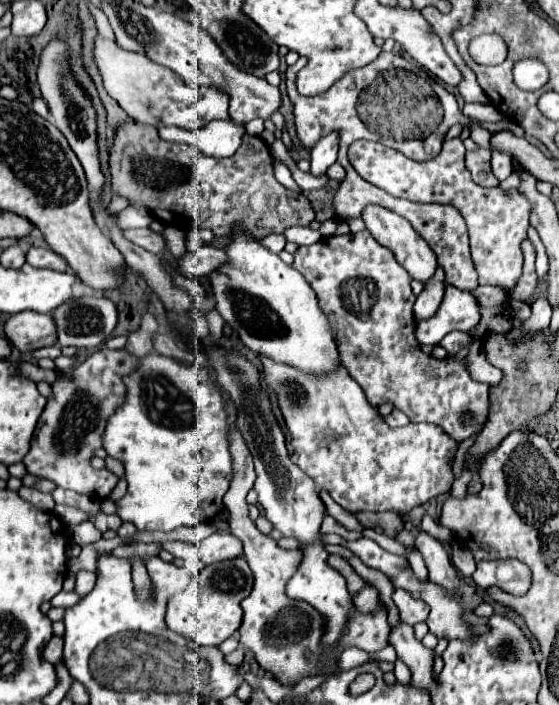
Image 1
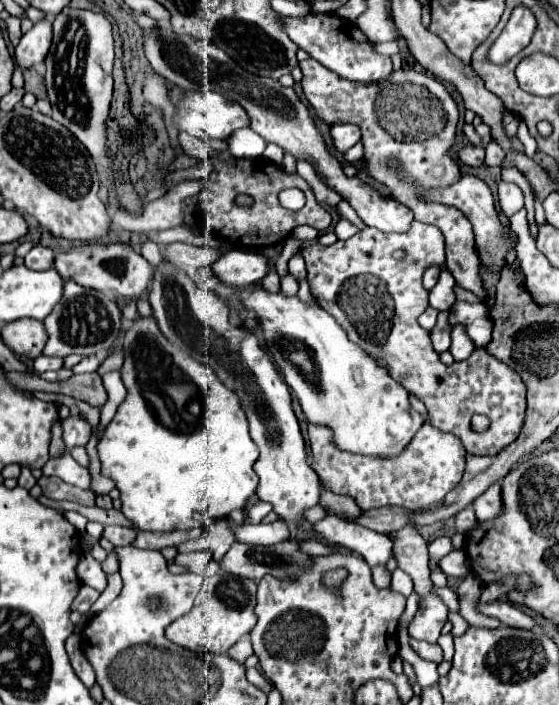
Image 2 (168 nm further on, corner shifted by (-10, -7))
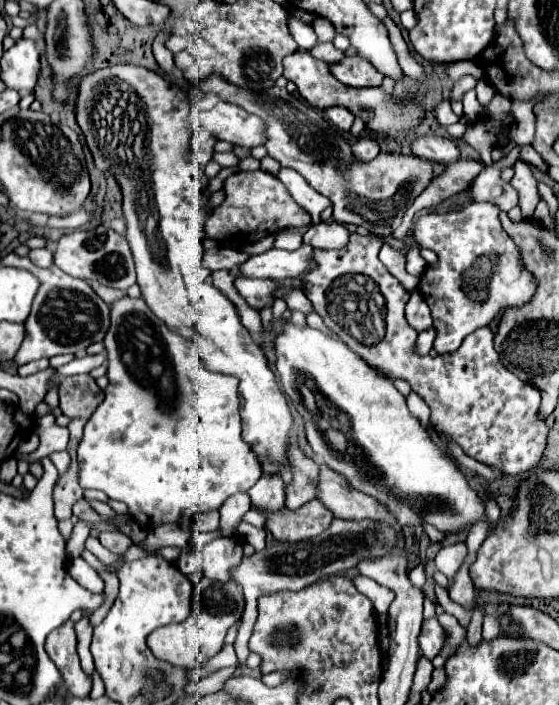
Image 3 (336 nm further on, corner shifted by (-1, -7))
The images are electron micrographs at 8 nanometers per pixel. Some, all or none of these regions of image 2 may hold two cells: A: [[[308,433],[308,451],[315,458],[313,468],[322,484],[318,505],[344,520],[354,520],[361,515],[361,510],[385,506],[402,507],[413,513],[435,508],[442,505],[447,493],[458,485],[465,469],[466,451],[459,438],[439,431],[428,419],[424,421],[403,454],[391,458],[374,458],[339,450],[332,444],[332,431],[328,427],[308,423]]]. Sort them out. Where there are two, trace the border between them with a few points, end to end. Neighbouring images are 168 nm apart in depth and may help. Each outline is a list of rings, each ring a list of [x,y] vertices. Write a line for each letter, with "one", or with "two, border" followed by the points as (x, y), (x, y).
A: two, border (322, 485), (324, 488), (329, 488), (334, 492), (350, 496), (362, 509)

